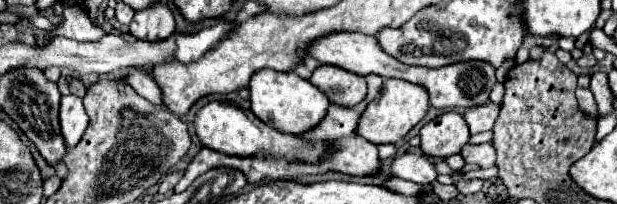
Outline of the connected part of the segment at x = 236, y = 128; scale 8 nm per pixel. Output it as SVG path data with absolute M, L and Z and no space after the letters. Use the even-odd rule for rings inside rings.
M211 100L207 102L201 110L197 110L195 114L195 132L197 138L201 140L203 146L223 152L223 154L237 154L237 156L253 156L257 152L267 152L273 156L283 156L283 158L299 158L305 162L315 162L317 158L321 158L327 152L327 146L323 144L303 144L299 142L299 138L291 136L291 134L283 134L267 124L263 124L251 110L241 110L229 102L219 102L219 100Z

